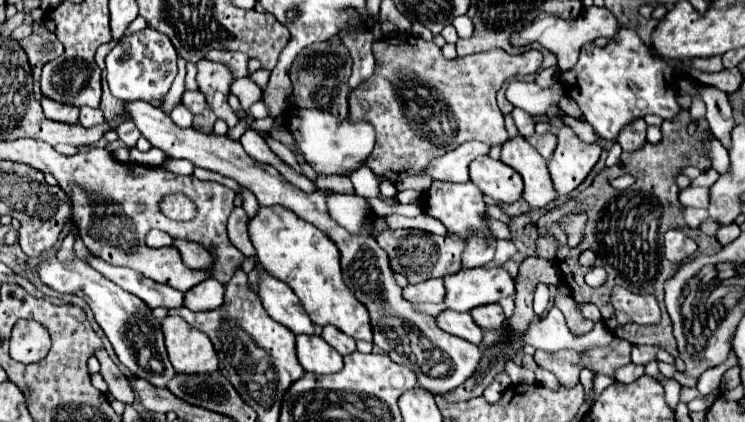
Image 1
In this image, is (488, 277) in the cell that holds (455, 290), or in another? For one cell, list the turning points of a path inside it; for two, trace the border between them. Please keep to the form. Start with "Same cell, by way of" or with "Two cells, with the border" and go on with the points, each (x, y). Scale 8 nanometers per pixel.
Same cell, by way of (465, 281)

